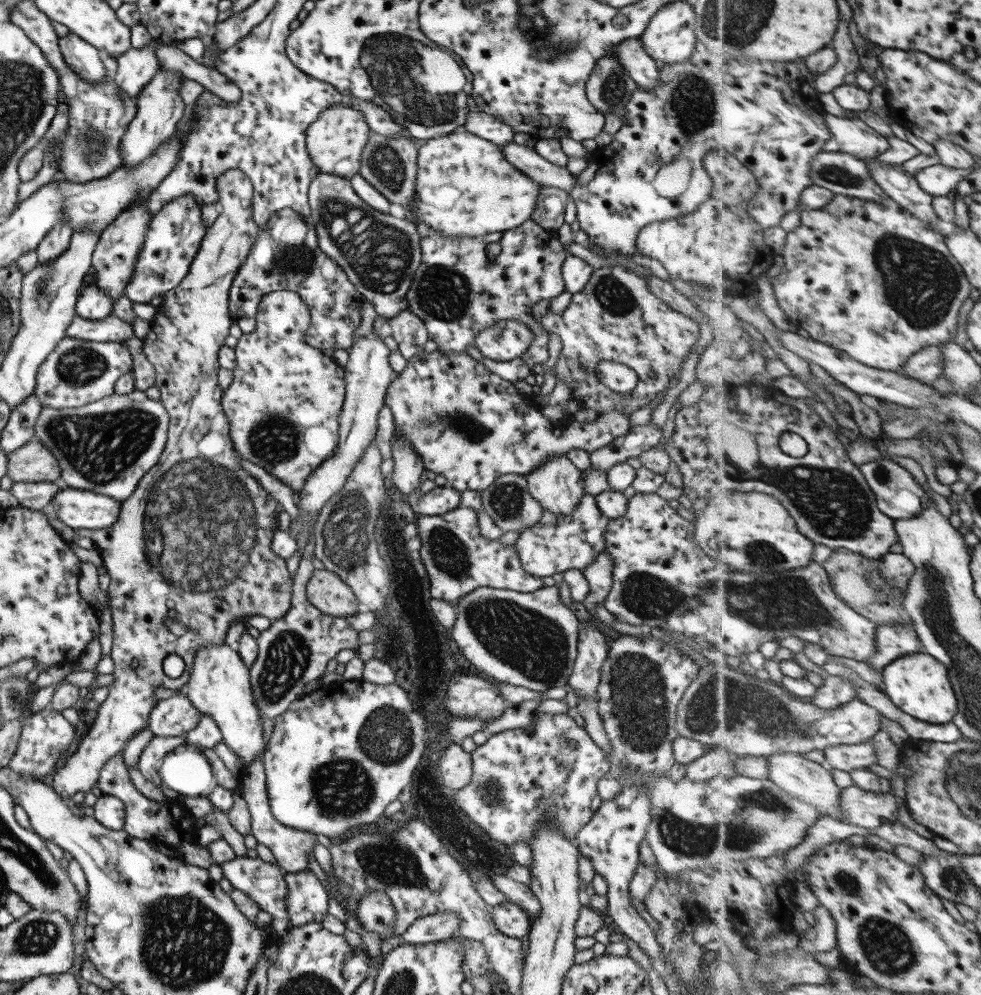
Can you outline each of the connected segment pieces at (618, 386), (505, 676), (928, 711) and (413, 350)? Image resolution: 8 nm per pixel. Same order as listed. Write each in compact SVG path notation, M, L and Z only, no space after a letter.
M604 360L597 366L596 375L606 387L613 391L620 394L634 395L638 377L626 364Z
M544 587L526 593L478 588L453 606L457 620L452 627L452 638L465 658L491 680L543 694L565 687L577 658L583 626L575 612L561 602L558 588Z
M916 652L895 660L884 670L883 690L899 707L920 720L934 724L954 722L960 712L960 698L954 690L951 669L928 652Z
M405 309L388 323L392 329L392 338L398 343L398 351L406 360L425 350L429 340L428 331L424 322L412 311Z

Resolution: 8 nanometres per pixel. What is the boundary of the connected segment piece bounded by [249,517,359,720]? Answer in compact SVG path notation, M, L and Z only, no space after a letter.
M314 517L312 525L310 525L310 537L308 543L301 554L299 568L293 579L293 594L291 599L291 608L288 613L278 620L274 620L270 624L268 630L260 632L260 636L256 638L258 645L258 658L254 660L254 664L250 666L250 682L253 689L255 704L259 707L261 720L264 718L275 719L289 708L289 705L304 695L303 689L312 680L319 681L326 672L326 665L332 658L340 652L340 650L355 651L359 646L359 632L352 626L349 626L346 618L327 616L318 611L307 600L306 588L315 568L312 564L312 558L315 557L316 539L314 536L315 524L317 518Z

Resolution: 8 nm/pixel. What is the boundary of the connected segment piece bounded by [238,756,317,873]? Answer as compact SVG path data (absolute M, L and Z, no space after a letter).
M258 756L256 762L252 762L252 764L248 764L248 766L243 768L238 784L241 785L242 796L245 798L251 814L251 835L254 836L258 843L267 846L272 851L277 865L284 872L297 873L308 871L310 854L314 852L317 836L310 832L301 832L300 830L288 828L288 826L284 826L282 822L274 818L266 788L263 756Z

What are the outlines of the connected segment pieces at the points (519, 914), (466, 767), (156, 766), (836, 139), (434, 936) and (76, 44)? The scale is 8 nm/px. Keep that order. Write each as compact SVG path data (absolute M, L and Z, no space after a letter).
M507 901L500 906L494 906L491 908L491 913L494 925L502 934L510 938L526 938L528 932L530 932L532 917L527 911L514 903Z
M460 744L448 746L439 760L439 769L444 784L455 791L470 782L472 774L471 754L465 752Z
M154 735L142 754L139 757L137 768L144 775L146 780L152 784L162 786L162 779L159 775L160 767L164 756L178 748L185 742L184 736L156 736Z
M827 114L826 121L833 133L833 138L825 147L827 152L844 152L866 161L877 159L890 150L888 138L878 134L864 120L838 118Z
M436 912L420 916L402 933L402 943L417 945L433 943L456 935L463 921L452 912Z
M69 32L65 37L59 38L59 47L64 56L64 60L80 79L85 79L89 84L102 83L108 74L101 59L101 52L88 41L82 40L74 32Z

